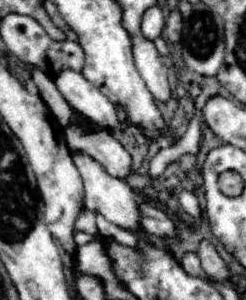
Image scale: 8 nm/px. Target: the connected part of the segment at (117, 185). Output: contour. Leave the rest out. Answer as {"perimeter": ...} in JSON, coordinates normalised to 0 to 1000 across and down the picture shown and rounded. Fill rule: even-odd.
{"perimeter":[[[297,507],[297,540],[337,593],[337,620],[346,620],[346,653],[337,653],[337,687],[354,687],[354,700],[370,707],[402,707],[419,713],[443,740],[459,740],[467,753],[492,760],[533,760],[557,767],[565,753],[565,680],[549,660],[549,640],[508,613],[508,600],[492,593],[459,593],[435,580],[435,567],[419,560],[419,547],[402,547],[386,527],[337,513],[337,507]]]}

